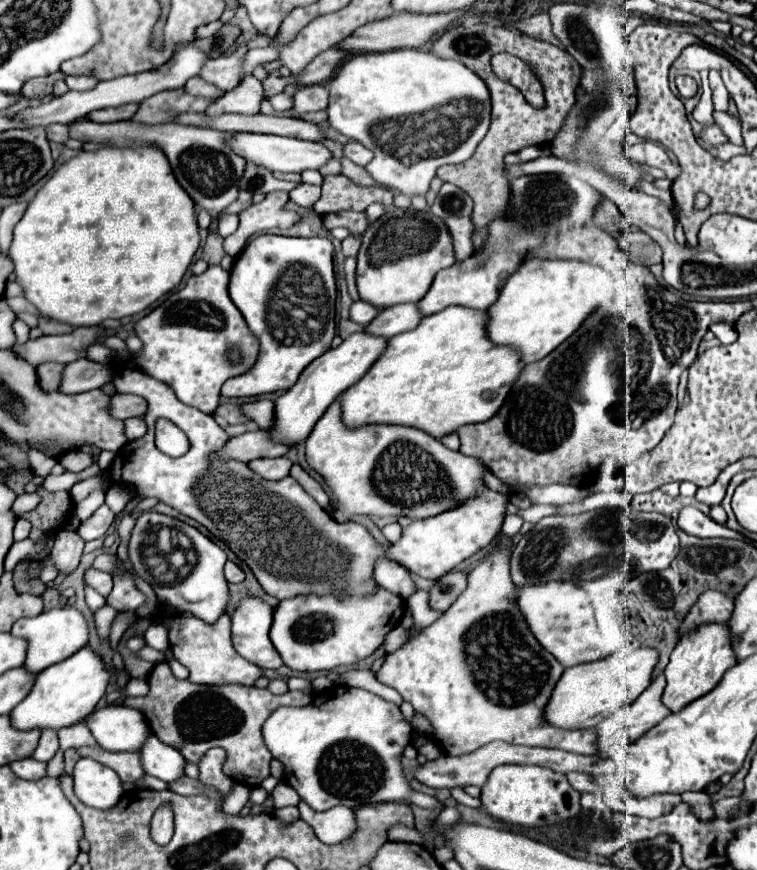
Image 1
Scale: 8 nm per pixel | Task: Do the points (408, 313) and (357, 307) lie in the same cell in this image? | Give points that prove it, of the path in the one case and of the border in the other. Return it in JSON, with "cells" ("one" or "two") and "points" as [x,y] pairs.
{"cells":"two","points":[[365,327],[368,326],[368,324],[371,324],[372,320],[376,319],[376,316],[379,316],[381,309]]}

